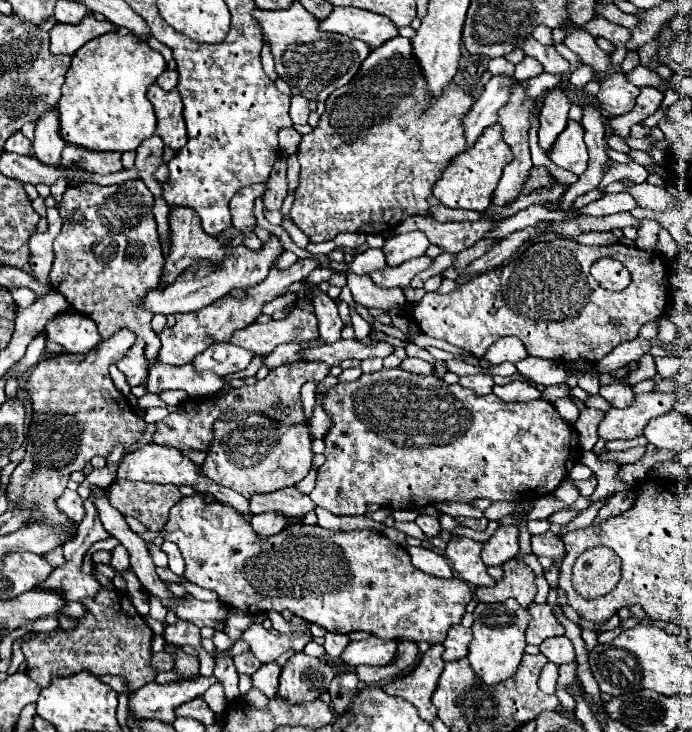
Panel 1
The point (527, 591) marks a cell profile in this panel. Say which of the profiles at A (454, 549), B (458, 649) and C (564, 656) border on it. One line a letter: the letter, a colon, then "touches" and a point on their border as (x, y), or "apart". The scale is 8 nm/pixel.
A: touches (487, 586)
B: apart
C: apart

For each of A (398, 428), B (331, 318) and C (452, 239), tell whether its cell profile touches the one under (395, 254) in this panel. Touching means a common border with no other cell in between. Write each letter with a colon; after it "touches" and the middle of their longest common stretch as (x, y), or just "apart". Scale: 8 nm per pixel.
A: apart
B: apart
C: touches (419, 231)

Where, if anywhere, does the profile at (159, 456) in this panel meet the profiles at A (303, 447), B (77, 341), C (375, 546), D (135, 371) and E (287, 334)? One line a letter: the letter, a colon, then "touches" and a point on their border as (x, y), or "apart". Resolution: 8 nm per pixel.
A: touches (222, 485)
B: apart
C: touches (232, 508)
D: apart
E: apart

